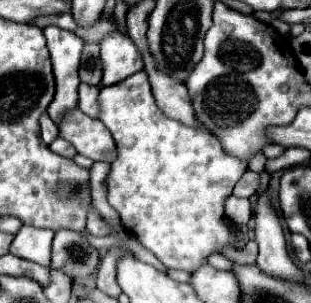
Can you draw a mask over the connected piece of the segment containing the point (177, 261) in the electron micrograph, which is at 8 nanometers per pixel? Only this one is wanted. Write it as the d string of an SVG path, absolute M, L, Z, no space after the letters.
M139 71L121 83L101 87L99 95L99 119L111 131L119 157L111 163L111 173L107 177L109 203L119 213L121 223L131 231L143 247L147 247L165 267L183 269L193 273L207 257L223 245L233 245L235 237L225 223L223 201L231 195L235 183L247 171L247 163L235 155L229 155L215 135L187 127L159 111L153 89L145 71Z

